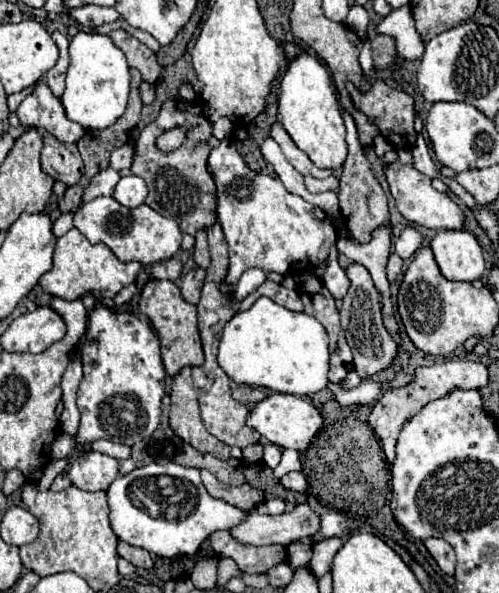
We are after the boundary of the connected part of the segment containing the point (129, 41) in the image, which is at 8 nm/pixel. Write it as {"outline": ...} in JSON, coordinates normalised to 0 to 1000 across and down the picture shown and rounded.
{"outline":[[[232,49],[220,56],[220,66],[248,86],[253,103],[261,113],[273,113],[285,123],[285,133],[297,140],[313,140],[321,130],[325,113],[313,103],[313,93],[305,83],[297,83],[285,69],[277,69],[273,62],[257,59],[244,49]]]}

